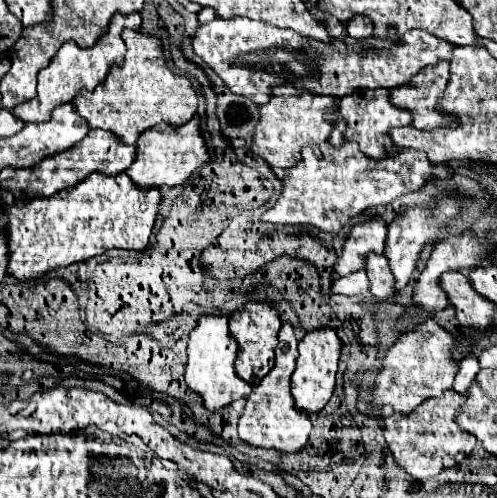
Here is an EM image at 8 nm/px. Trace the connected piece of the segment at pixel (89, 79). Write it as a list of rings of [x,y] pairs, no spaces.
[[[134,13],[134,15],[114,15],[112,21],[110,21],[110,29],[106,35],[102,35],[94,47],[88,47],[88,49],[80,49],[76,47],[74,43],[64,43],[64,47],[54,55],[52,63],[42,69],[38,73],[38,93],[34,99],[18,105],[12,109],[12,115],[24,123],[44,123],[50,119],[50,113],[54,111],[54,107],[62,105],[62,103],[70,103],[74,99],[74,95],[80,91],[80,89],[96,89],[108,75],[108,67],[112,67],[112,63],[120,63],[120,59],[124,59],[124,41],[120,39],[120,33],[124,29],[138,29],[142,23],[140,15]]]

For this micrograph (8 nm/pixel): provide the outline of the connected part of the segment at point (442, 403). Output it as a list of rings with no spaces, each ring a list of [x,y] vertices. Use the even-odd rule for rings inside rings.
[[[454,390],[445,391],[437,398],[430,398],[419,405],[412,415],[390,415],[384,419],[384,439],[396,463],[416,479],[438,475],[446,467],[458,465],[470,457],[476,439],[462,431],[456,431],[455,414],[466,400],[466,394]]]

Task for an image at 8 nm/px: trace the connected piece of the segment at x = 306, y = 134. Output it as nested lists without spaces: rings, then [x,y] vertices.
[[[278,85],[272,89],[270,103],[262,105],[258,111],[258,123],[252,135],[250,151],[262,157],[272,169],[290,169],[300,163],[300,147],[314,145],[318,147],[330,135],[328,123],[324,123],[324,111],[330,111],[336,105],[334,97],[316,95],[310,91],[298,91],[292,85]]]

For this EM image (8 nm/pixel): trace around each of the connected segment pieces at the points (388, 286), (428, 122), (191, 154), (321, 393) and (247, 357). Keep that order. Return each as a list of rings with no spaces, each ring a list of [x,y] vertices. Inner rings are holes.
[[[368,255],[368,259],[364,261],[364,269],[366,269],[366,275],[370,279],[370,293],[376,297],[376,299],[382,299],[382,301],[388,301],[388,299],[394,299],[396,293],[392,291],[392,273],[388,271],[388,261],[384,259],[384,255]]]
[[[440,61],[432,67],[424,67],[424,71],[414,75],[404,87],[394,87],[390,91],[390,101],[398,109],[412,111],[412,127],[416,129],[436,129],[448,127],[452,123],[452,115],[436,115],[436,99],[440,99],[446,77],[448,77],[448,61]]]
[[[194,117],[192,121],[172,127],[168,123],[160,123],[144,131],[140,139],[136,141],[136,159],[134,163],[126,169],[130,179],[142,187],[142,189],[152,189],[152,187],[178,187],[182,185],[194,169],[202,167],[208,161],[208,149],[206,149],[206,139],[200,135],[200,119]]]
[[[332,329],[310,331],[298,343],[298,359],[296,359],[296,369],[292,373],[292,399],[298,411],[318,413],[324,409],[324,405],[328,403],[334,391],[334,375],[338,369],[340,349],[342,349],[342,343]]]
[[[246,303],[242,311],[230,317],[230,333],[238,343],[236,373],[252,387],[256,387],[262,381],[262,377],[274,367],[274,349],[278,345],[280,327],[282,327],[282,321],[268,303]]]

